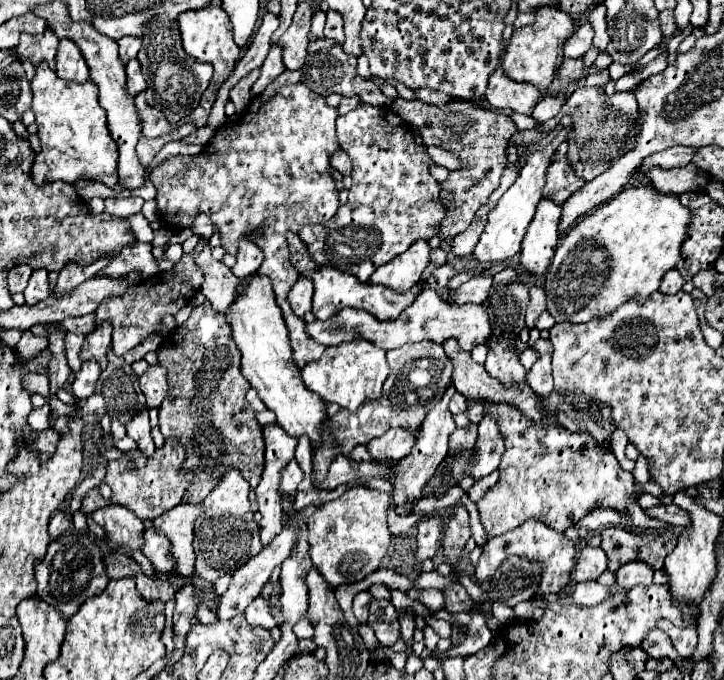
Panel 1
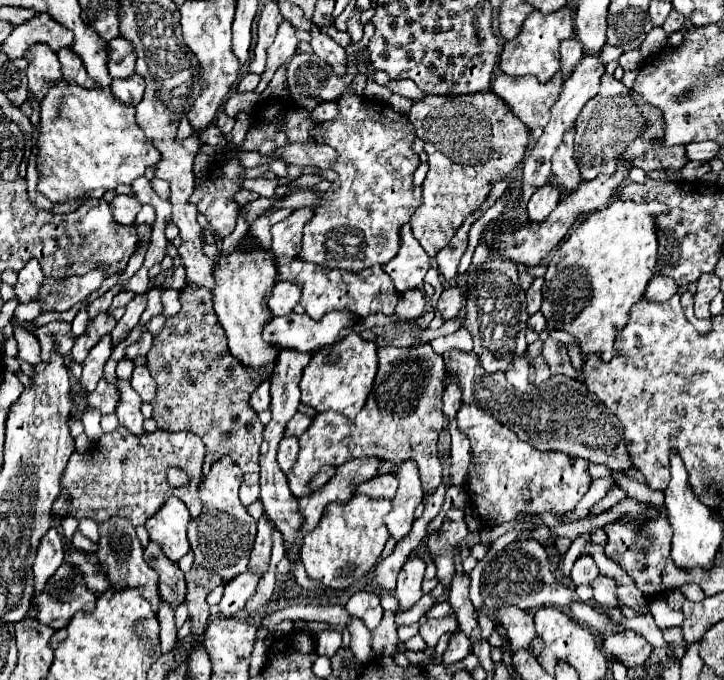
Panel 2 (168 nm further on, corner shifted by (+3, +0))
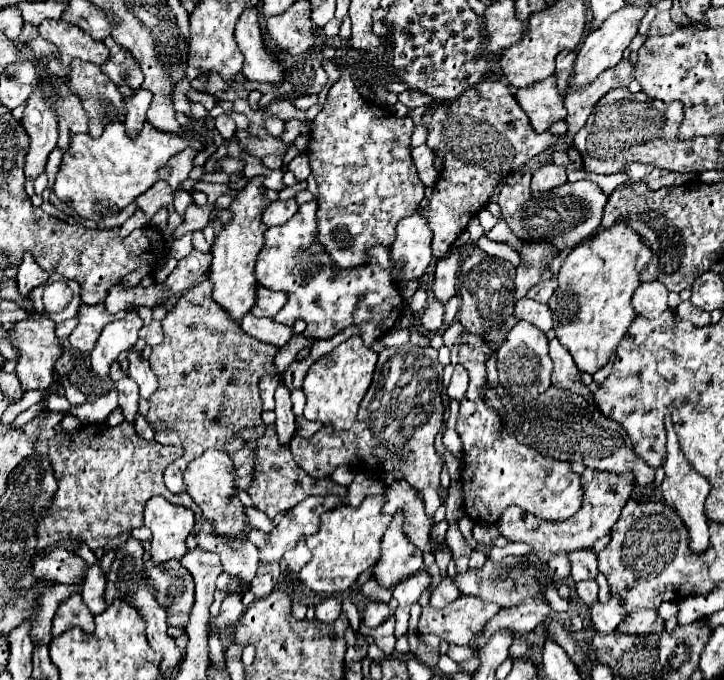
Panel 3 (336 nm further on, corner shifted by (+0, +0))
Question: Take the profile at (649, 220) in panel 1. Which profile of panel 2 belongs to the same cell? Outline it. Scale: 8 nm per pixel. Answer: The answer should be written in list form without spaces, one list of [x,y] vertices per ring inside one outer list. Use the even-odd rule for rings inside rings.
[[[615,200],[607,208],[593,212],[583,224],[579,224],[561,244],[557,246],[549,258],[549,268],[545,272],[545,286],[543,286],[543,306],[541,312],[547,318],[547,326],[551,330],[569,332],[577,344],[583,358],[597,354],[603,362],[613,358],[613,344],[617,330],[627,324],[629,310],[635,302],[643,298],[645,286],[653,276],[653,268],[657,262],[657,238],[655,238],[655,216],[667,210],[657,200],[653,202],[623,202]]]

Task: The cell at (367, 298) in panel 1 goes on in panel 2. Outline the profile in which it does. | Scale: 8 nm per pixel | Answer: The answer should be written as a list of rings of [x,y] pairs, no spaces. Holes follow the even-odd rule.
[[[299,208],[295,210],[289,218],[283,222],[271,226],[273,234],[273,244],[271,252],[275,254],[275,266],[277,266],[277,278],[285,282],[293,282],[301,288],[301,300],[299,304],[305,308],[305,312],[319,320],[327,312],[333,310],[347,310],[357,314],[359,318],[365,318],[369,314],[385,314],[393,316],[395,306],[399,300],[399,294],[391,282],[391,278],[383,272],[381,266],[367,268],[363,272],[349,272],[349,270],[331,270],[331,268],[321,268],[319,264],[305,262],[299,252],[301,252],[301,232],[303,226],[313,218],[311,208]]]

